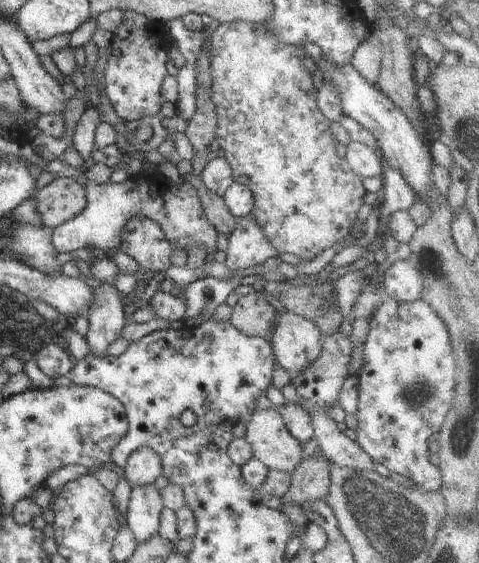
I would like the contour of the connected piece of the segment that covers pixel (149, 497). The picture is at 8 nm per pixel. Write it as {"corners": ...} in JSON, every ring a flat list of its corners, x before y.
{"corners":[[153,484,131,489,127,524,133,533,135,543,139,545,159,535,160,514,164,508,160,491]]}

